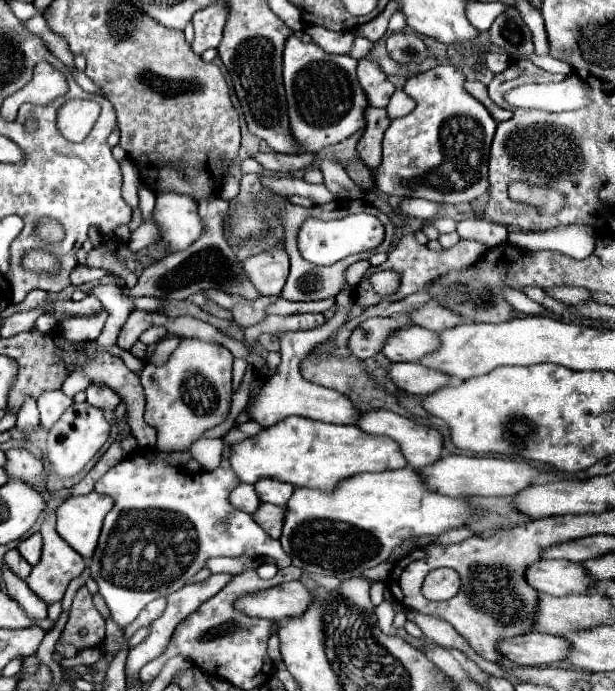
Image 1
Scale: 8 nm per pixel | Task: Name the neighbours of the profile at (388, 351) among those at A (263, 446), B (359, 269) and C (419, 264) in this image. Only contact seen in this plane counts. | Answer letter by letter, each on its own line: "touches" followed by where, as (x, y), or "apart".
A: apart
B: apart
C: apart

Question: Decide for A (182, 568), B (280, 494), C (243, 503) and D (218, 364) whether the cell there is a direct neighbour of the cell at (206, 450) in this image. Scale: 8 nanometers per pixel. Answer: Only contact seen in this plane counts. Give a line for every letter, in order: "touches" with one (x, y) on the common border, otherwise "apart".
A: touches (218, 466)
B: apart
C: apart
D: touches (193, 441)

